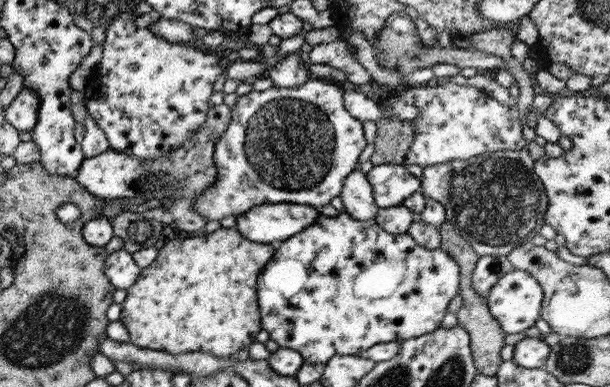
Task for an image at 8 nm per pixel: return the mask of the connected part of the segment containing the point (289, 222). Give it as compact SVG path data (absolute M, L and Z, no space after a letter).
M268 203L239 215L235 227L247 240L278 244L311 226L320 214L308 205Z

